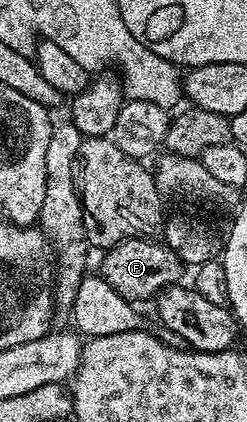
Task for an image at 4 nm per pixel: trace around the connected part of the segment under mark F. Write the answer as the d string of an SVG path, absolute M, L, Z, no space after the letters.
M125 238L115 246L109 247L102 258L102 278L111 286L119 299L127 298L138 302L141 298L153 299L162 293L167 286L181 283L184 263L177 252L165 241L152 238Z

